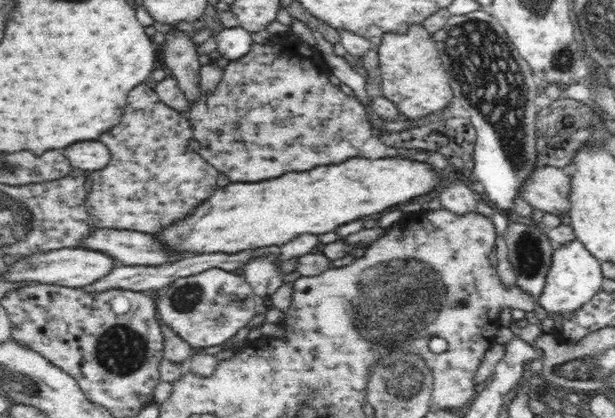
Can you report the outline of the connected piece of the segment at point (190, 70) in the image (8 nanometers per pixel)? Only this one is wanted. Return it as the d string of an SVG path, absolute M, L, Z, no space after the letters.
M172 28L172 31L165 35L165 66L171 69L190 105L198 101L201 95L199 71L202 66L198 62L197 47L198 45L192 42L192 36L176 28Z

